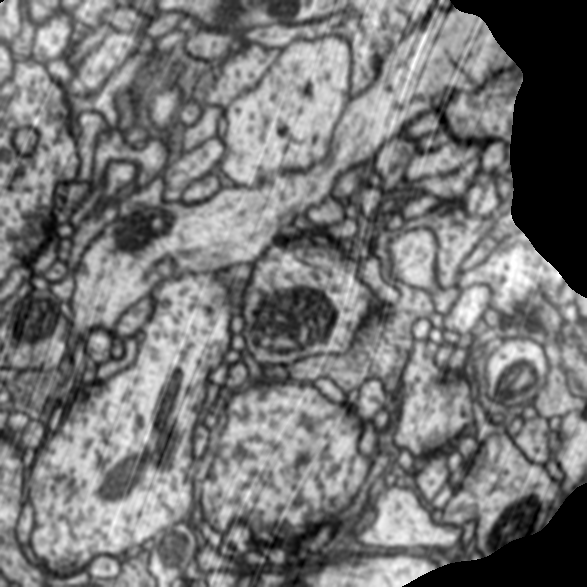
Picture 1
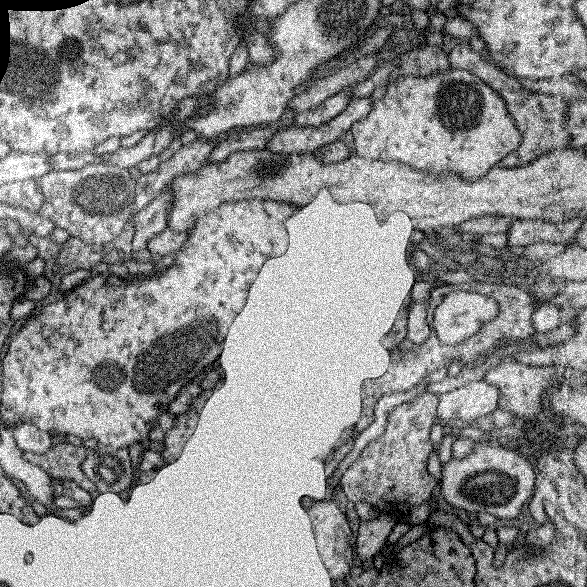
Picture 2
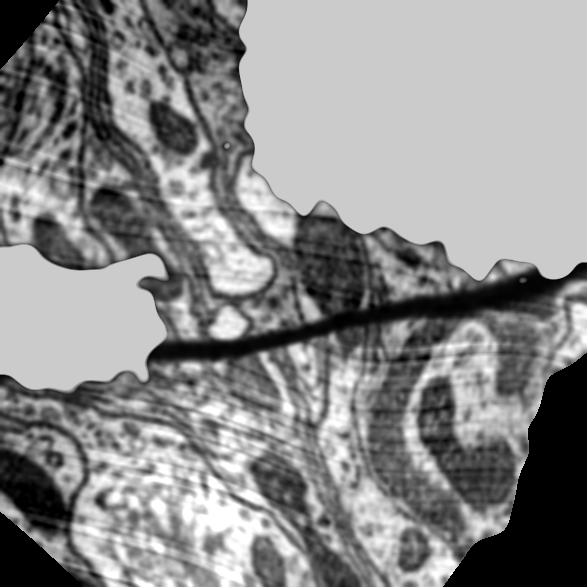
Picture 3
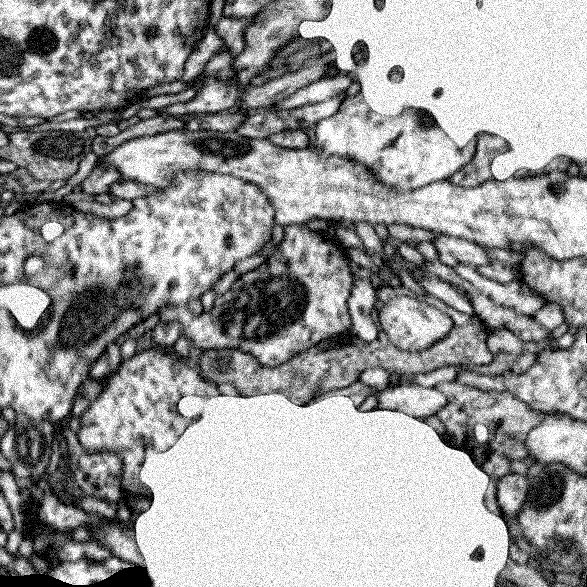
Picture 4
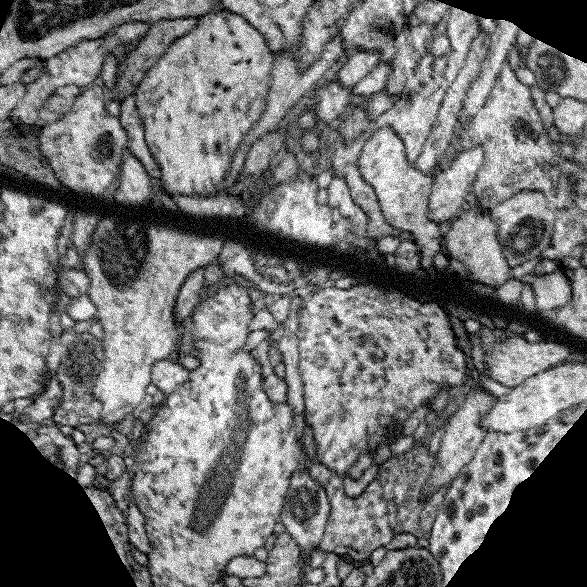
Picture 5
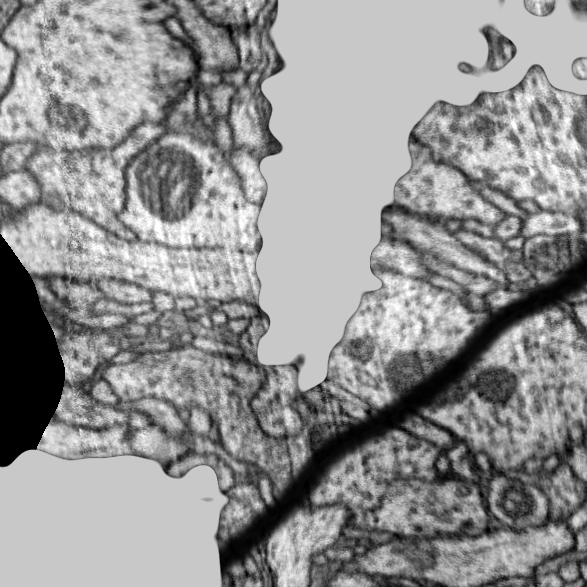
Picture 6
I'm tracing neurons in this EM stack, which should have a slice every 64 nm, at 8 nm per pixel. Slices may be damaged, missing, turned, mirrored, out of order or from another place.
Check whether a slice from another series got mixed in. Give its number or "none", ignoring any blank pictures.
3

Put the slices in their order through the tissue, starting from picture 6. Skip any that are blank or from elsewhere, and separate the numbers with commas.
6, 2, 4, 1, 5

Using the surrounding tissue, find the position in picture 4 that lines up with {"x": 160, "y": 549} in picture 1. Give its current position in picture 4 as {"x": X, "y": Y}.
{"x": 18, "y": 433}

